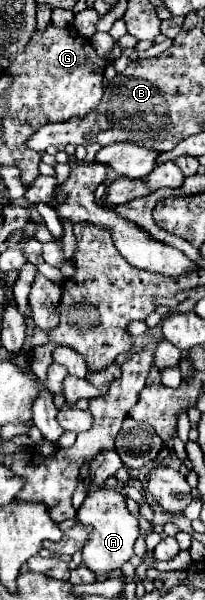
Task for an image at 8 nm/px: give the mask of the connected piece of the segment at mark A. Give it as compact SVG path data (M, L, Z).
M102 488L102 490L90 492L82 508L78 510L76 518L80 524L92 526L92 536L88 538L88 544L82 548L82 558L84 558L84 566L92 570L98 582L102 582L104 578L110 578L112 570L122 568L122 564L134 556L134 542L140 536L138 518L128 512L124 496L118 494L116 490Z

